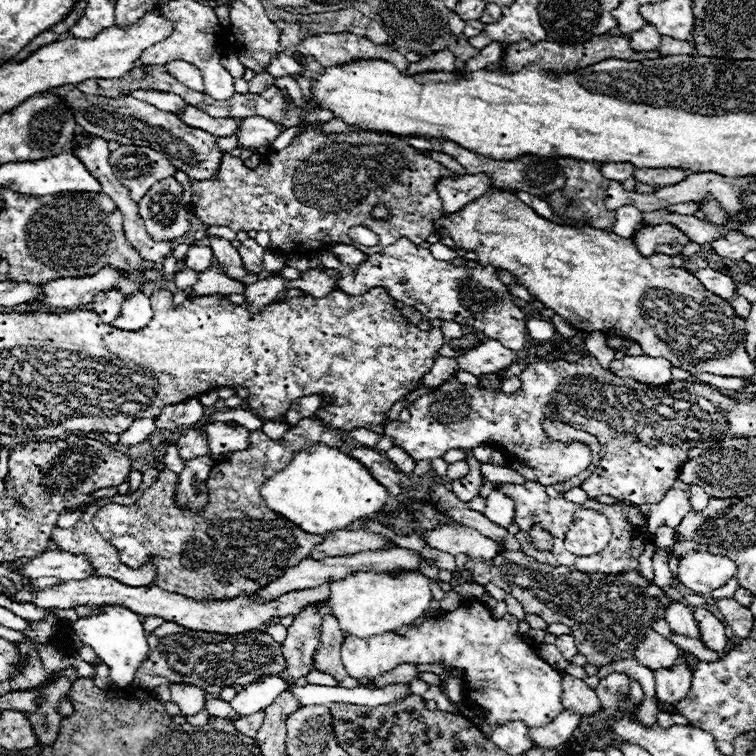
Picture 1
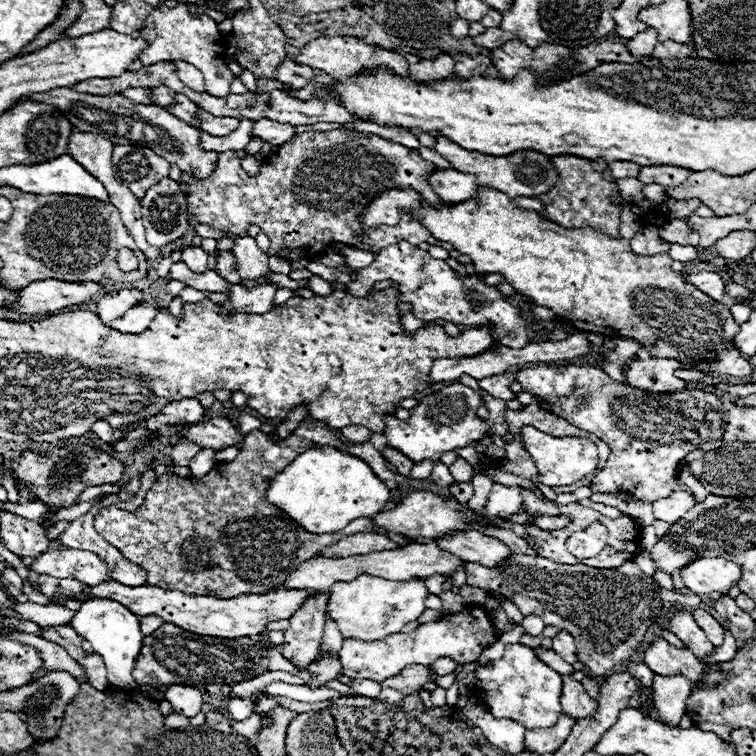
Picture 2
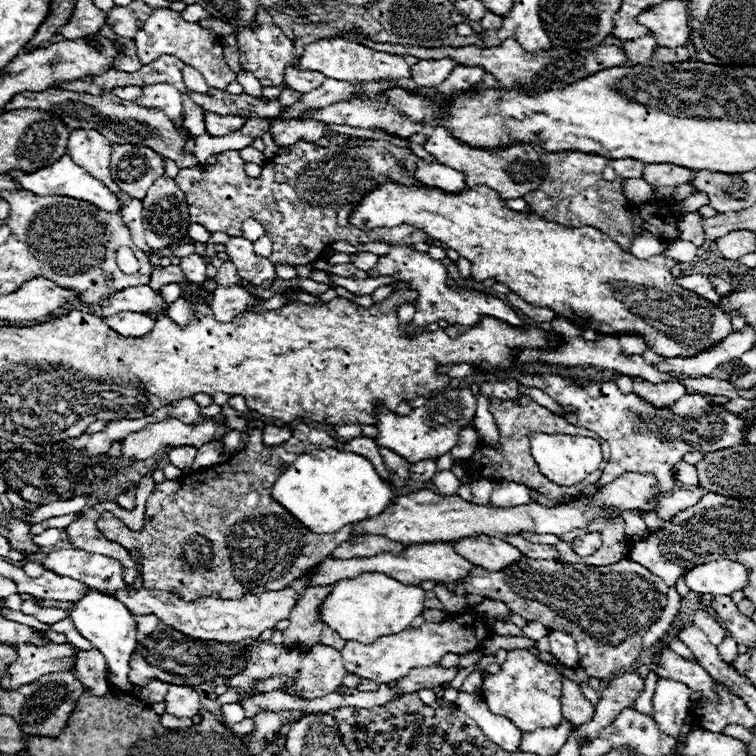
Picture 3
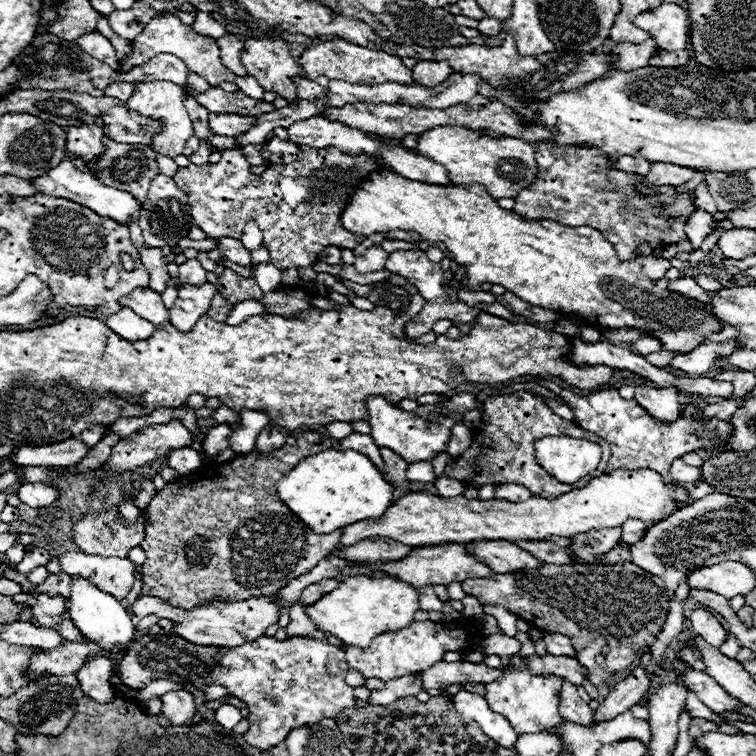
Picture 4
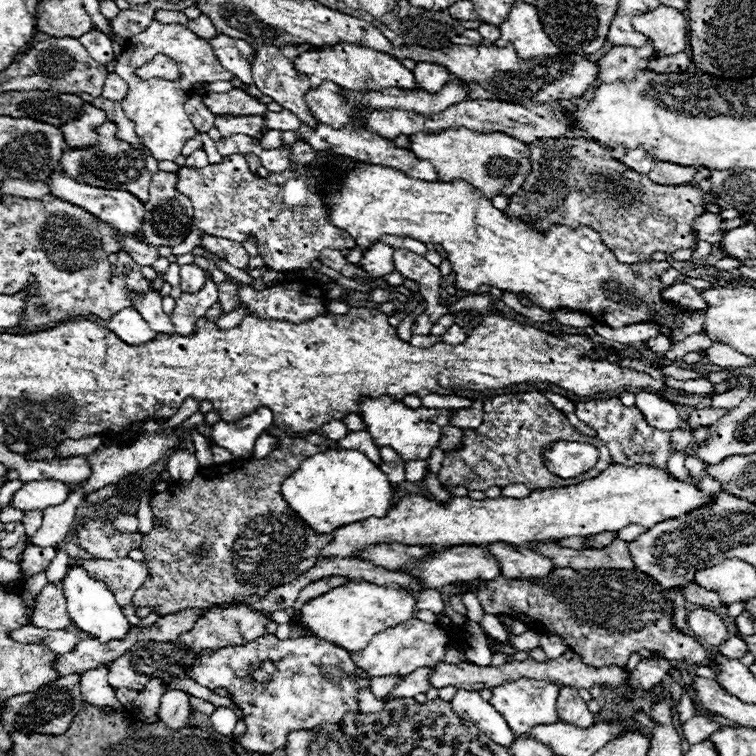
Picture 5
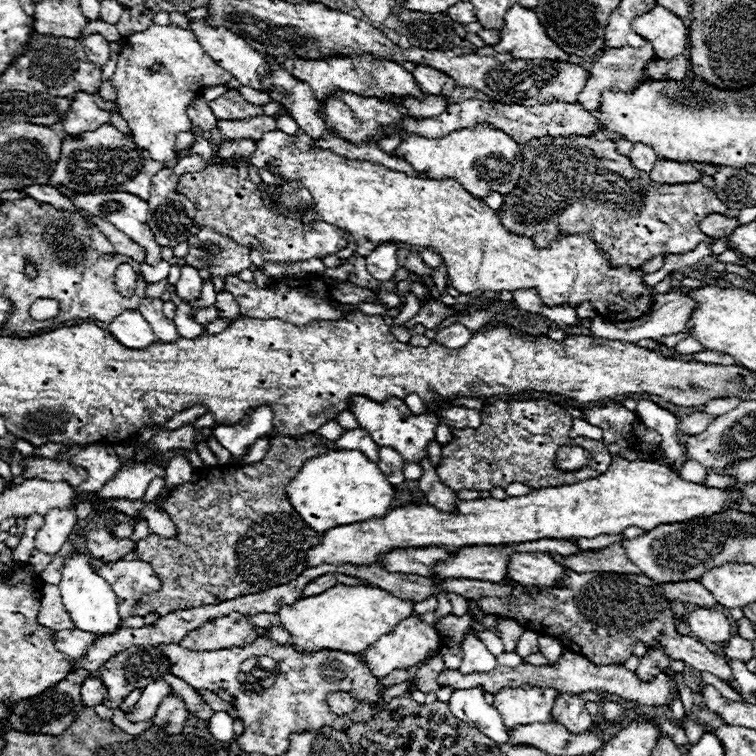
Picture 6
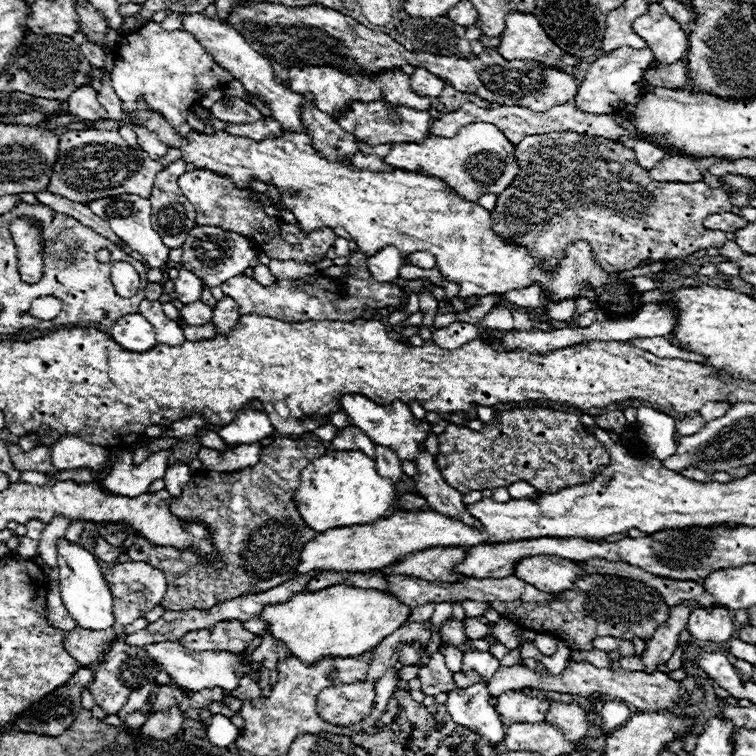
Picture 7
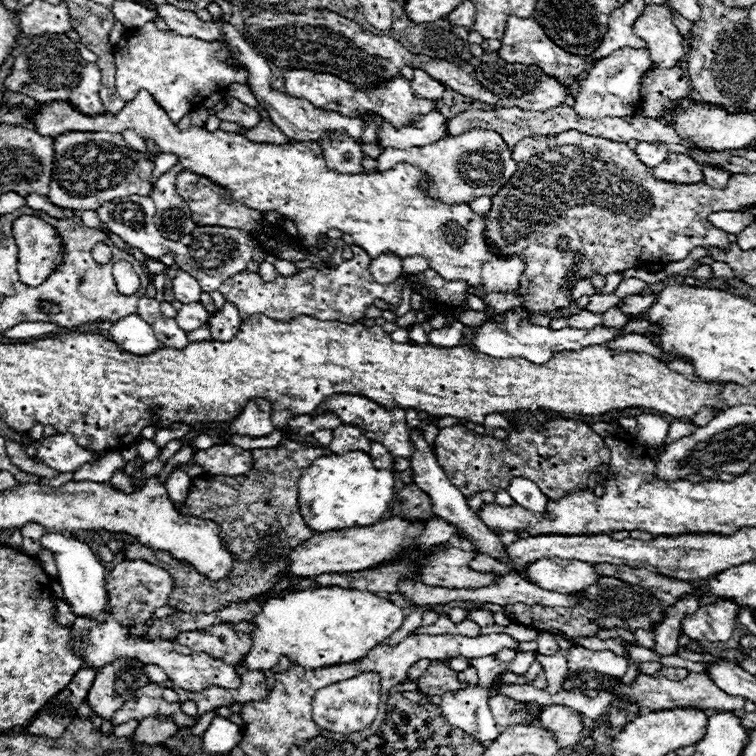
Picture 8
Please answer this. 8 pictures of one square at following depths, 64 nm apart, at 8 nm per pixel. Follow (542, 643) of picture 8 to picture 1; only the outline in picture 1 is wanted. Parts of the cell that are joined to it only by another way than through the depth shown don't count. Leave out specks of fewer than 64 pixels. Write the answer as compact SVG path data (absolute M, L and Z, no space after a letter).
M558 636L558 640L556 640L556 648L562 652L562 656L564 656L568 662L578 654L574 636Z

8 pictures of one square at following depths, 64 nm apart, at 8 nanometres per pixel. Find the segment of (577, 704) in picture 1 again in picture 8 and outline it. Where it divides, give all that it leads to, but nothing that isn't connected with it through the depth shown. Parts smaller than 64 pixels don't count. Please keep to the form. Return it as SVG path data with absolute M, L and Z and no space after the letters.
M546 706L540 714L538 724L556 732L560 748L572 748L582 738L582 714L568 706Z

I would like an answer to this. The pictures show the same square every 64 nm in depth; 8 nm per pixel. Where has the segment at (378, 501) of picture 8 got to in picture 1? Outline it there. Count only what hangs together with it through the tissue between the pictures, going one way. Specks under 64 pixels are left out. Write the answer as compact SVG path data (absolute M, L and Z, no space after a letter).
M314 444L294 456L294 460L260 488L266 506L294 522L308 534L326 534L338 528L348 528L352 522L374 516L384 508L388 492L370 472L348 454L326 444Z

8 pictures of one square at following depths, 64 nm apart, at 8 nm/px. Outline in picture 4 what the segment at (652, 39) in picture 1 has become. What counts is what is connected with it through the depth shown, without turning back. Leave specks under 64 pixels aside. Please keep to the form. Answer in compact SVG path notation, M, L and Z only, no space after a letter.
M652 38L640 42L640 44L618 44L614 52L618 52L620 60L612 70L634 70L644 68L650 60L650 56L658 50L656 42Z

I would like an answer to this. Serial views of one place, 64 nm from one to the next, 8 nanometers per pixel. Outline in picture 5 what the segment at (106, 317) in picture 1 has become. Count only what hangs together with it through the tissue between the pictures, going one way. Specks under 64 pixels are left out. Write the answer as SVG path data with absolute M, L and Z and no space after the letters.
M152 290L144 292L144 294L132 292L130 302L132 302L132 308L136 308L142 314L142 318L150 324L150 328L154 328L156 334L174 332L170 316L162 310L162 296L158 292L152 292Z

